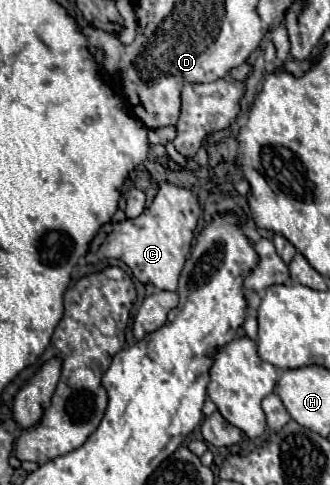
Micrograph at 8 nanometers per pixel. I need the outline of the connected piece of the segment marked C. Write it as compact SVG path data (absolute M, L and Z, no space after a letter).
M165 181L159 185L159 191L151 205L139 217L125 219L119 223L107 223L101 229L107 233L97 253L101 251L103 257L121 259L141 283L151 283L157 289L175 291L179 273L189 255L199 213L201 213L199 203L191 191Z

